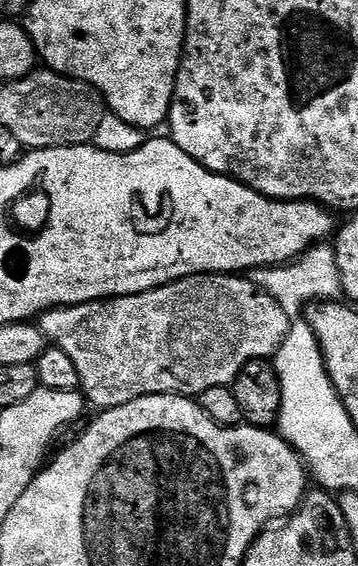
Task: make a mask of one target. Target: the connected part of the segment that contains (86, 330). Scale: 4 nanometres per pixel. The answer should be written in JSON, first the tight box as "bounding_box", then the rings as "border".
{"bounding_box":[39,273,289,409],"border":[[[234,273],[231,275],[192,275],[186,279],[151,289],[147,293],[135,293],[114,299],[96,299],[93,303],[80,303],[74,307],[54,307],[53,310],[46,311],[40,316],[39,326],[45,334],[46,340],[52,346],[63,349],[63,353],[67,353],[67,357],[71,357],[71,362],[75,365],[75,373],[79,373],[80,390],[86,400],[92,406],[94,403],[97,409],[108,409],[127,405],[139,397],[147,397],[148,395],[199,397],[207,389],[232,387],[241,370],[251,361],[256,359],[269,361],[277,354],[277,350],[281,348],[289,332],[289,318],[268,293],[253,284],[252,278],[242,277],[240,274]]]}

